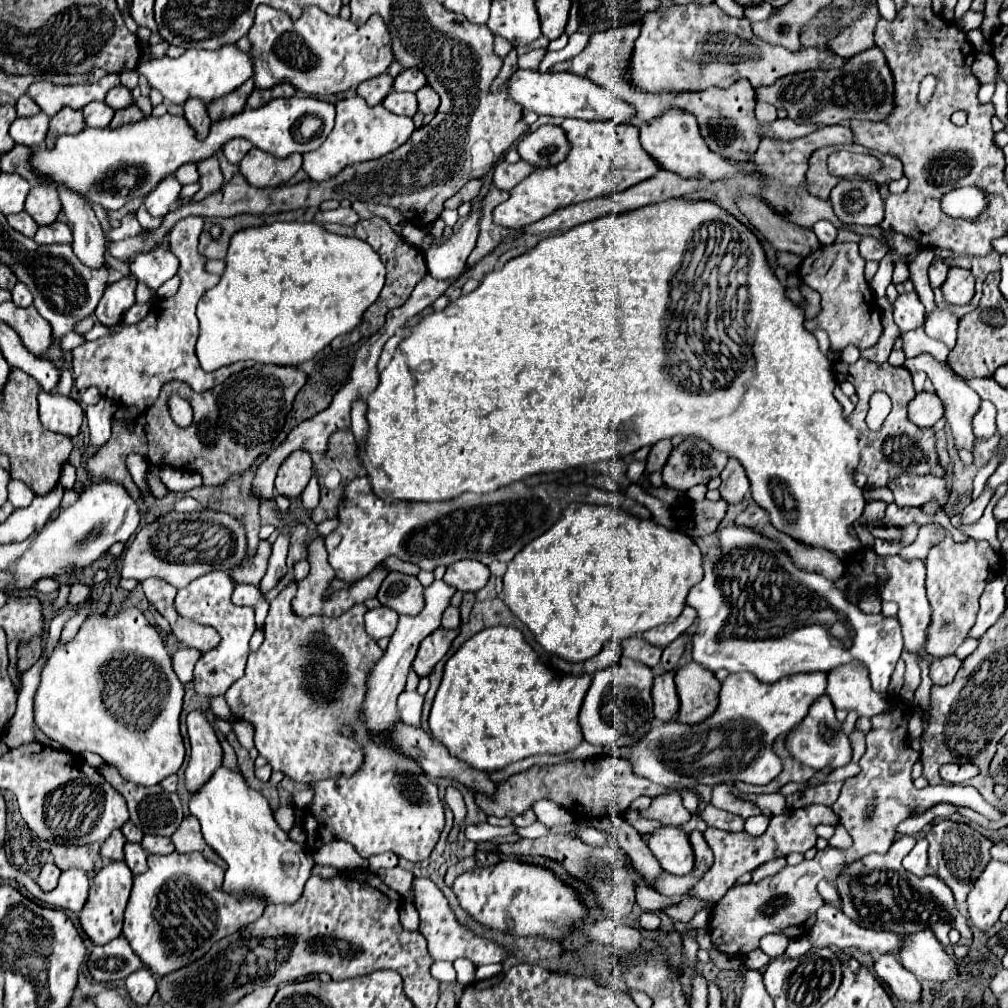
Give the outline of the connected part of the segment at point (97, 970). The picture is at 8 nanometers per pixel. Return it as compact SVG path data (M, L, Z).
M118 936L104 946L94 946L86 960L86 966L92 978L98 982L124 980L132 972L144 968L144 964L140 962L140 958L136 958L136 952L128 946L128 940L124 936Z

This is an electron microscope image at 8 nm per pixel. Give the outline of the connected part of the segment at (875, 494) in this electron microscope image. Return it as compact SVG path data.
M888 486L884 488L863 488L865 502L870 500L884 500L886 504L890 504L892 500L892 490L888 490Z

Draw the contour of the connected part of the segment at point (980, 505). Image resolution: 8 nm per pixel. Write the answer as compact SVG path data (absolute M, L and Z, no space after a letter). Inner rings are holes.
M984 490L984 492L980 494L980 498L976 498L974 502L970 502L970 504L962 510L962 514L960 514L962 526L972 526L972 524L976 524L976 522L980 520L980 516L982 516L988 500L990 500L990 496L992 496L992 490Z

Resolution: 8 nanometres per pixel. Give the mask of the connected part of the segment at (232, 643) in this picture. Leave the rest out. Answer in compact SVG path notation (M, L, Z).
M210 572L206 576L196 578L192 584L188 584L186 588L180 588L176 594L176 612L192 622L198 624L208 624L212 628L218 630L218 634L222 636L220 646L216 646L212 652L206 652L201 655L196 668L194 668L194 690L200 696L218 696L224 694L230 684L234 684L238 678L244 676L244 668L246 668L246 660L250 654L248 642L256 630L254 624L254 610L250 606L234 606L232 604L231 595L235 584L232 578L222 572Z

